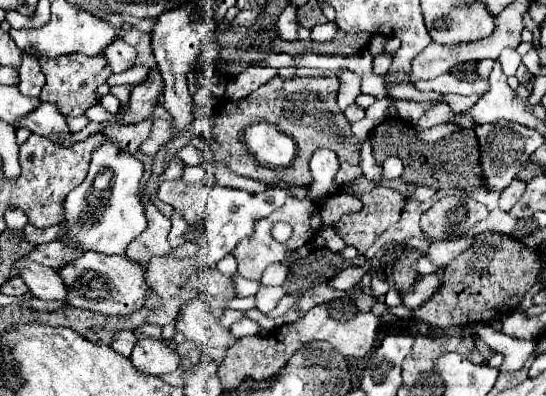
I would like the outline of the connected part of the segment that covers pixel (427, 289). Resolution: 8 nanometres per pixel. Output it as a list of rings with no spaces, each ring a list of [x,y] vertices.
[[[437,270],[433,274],[427,274],[427,276],[421,276],[421,280],[415,284],[415,288],[409,292],[409,294],[403,294],[403,304],[409,306],[409,308],[419,308],[421,304],[425,304],[435,292],[437,288],[441,286],[441,276],[445,274],[445,270]]]

